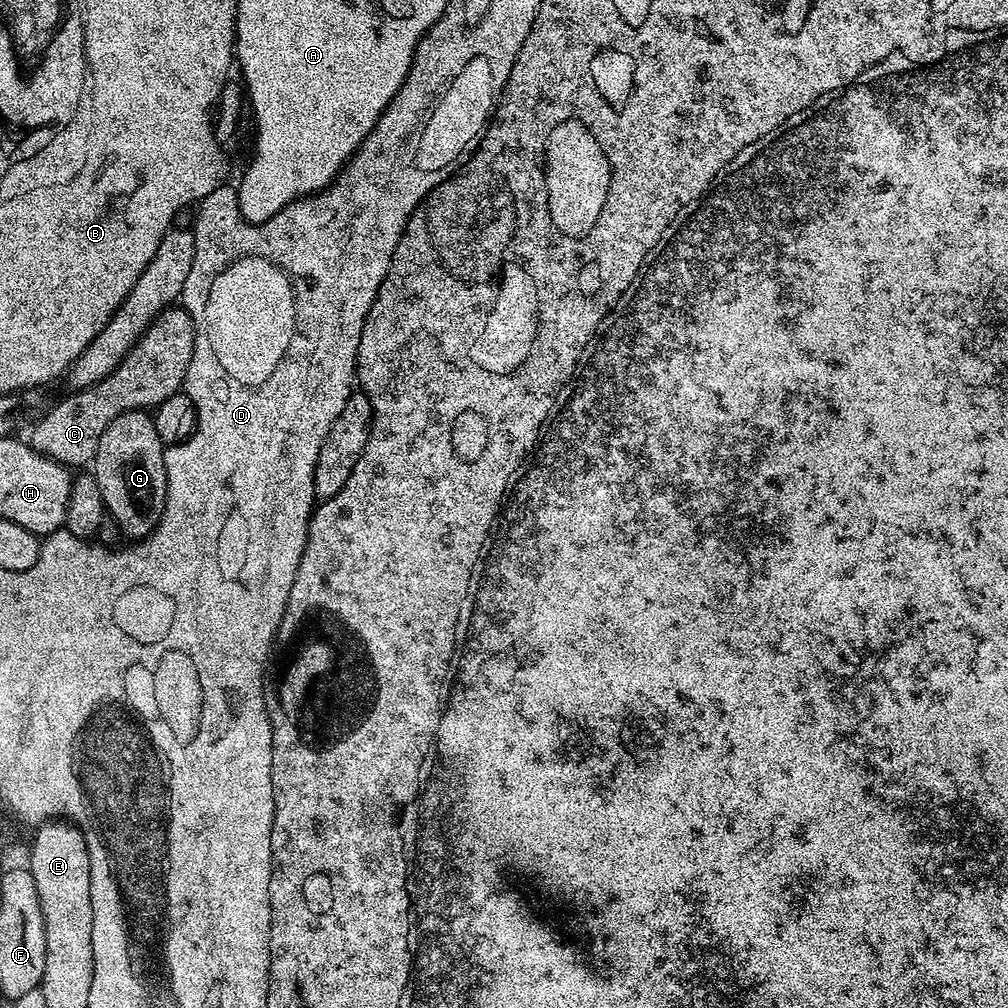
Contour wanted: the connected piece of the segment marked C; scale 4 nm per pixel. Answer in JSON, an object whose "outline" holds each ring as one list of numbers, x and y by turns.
{"outline":[[171,306,160,312,107,378,89,388,73,391,73,396,58,401,33,426,30,437,32,449,65,466,91,465,98,450,98,438,106,434,106,426,110,426,114,418,127,412,155,409,157,404,166,402,166,398,183,389,195,341,196,331,186,309]]}

